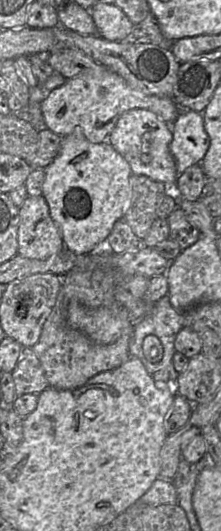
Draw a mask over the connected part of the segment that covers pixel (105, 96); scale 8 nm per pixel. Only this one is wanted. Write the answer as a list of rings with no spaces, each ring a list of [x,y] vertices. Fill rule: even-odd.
[[[104,69],[101,74],[69,78],[63,85],[51,90],[41,103],[44,121],[50,130],[63,137],[81,131],[94,143],[107,140],[121,115],[133,108],[149,109],[167,123],[173,123],[180,114],[179,106],[172,97],[146,94],[131,87],[122,76],[109,69]]]

